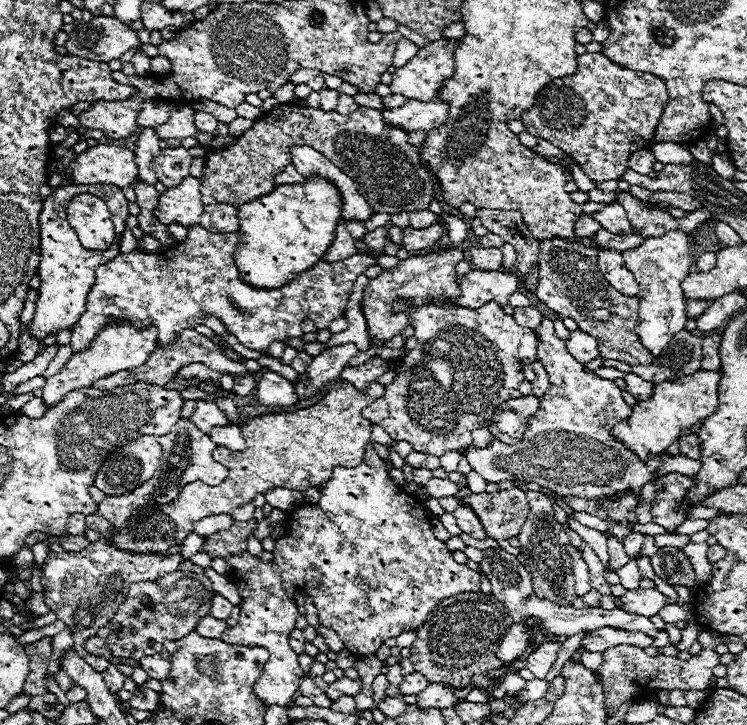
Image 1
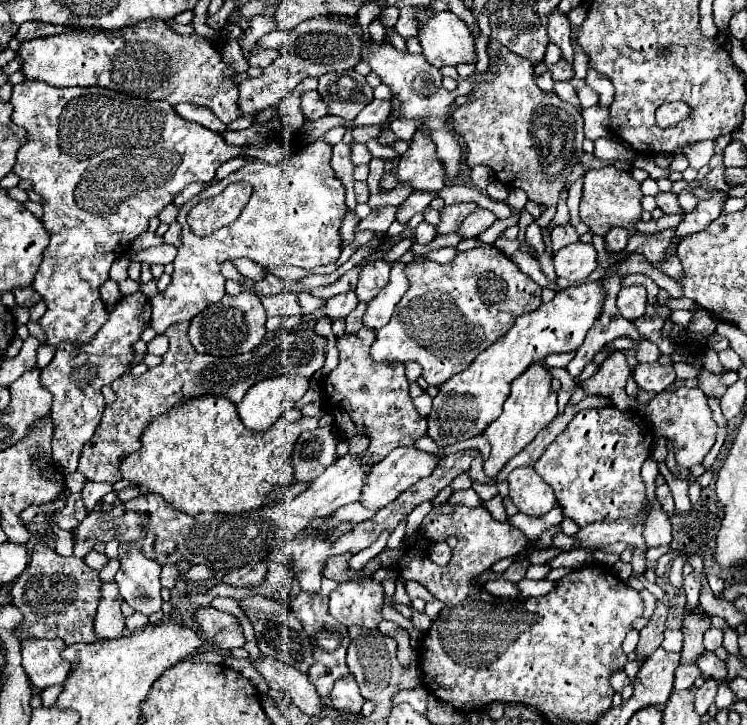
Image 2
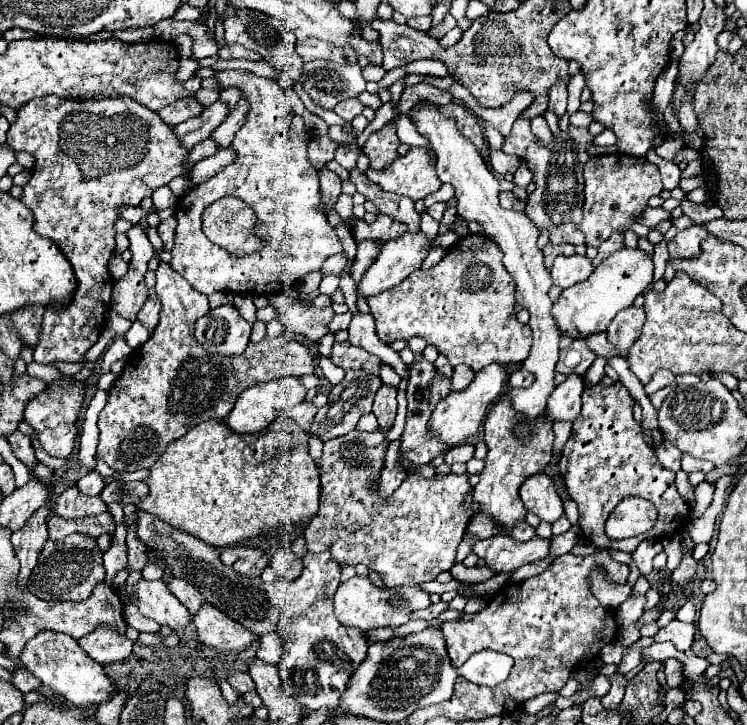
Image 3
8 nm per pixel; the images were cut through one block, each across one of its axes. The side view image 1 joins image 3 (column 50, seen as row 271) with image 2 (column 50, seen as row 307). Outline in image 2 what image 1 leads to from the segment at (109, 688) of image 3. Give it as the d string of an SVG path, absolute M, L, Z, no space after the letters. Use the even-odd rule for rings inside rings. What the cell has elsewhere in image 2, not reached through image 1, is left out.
M24 640L22 642L22 666L30 682L44 690L54 684L62 684L70 664L62 660L62 640Z

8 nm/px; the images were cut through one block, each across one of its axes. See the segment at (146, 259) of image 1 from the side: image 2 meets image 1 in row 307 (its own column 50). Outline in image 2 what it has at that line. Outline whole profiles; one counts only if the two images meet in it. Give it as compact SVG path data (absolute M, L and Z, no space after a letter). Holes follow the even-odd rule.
M22 82L22 84L16 84L14 86L14 92L12 92L12 98L10 98L10 104L14 106L14 114L12 114L12 124L18 124L18 126L24 126L26 128L26 142L20 146L18 150L18 160L16 160L16 166L14 166L14 174L18 174L20 178L26 178L32 182L34 190L42 196L42 208L44 208L44 216L42 216L42 222L44 222L44 228L50 232L50 242L44 250L44 256L42 256L42 262L40 262L40 268L34 276L34 284L32 288L42 296L42 300L46 302L46 314L38 320L38 324L42 326L42 330L46 332L48 336L48 344L50 346L60 346L62 342L72 342L74 346L82 346L82 344L88 344L96 332L102 328L102 324L108 320L108 310L106 310L106 304L102 302L100 298L100 286L110 278L108 272L110 272L110 266L116 258L120 258L128 250L130 250L130 242L134 240L134 236L142 234L148 230L148 220L152 216L158 216L160 210L164 206L168 206L174 196L178 196L188 184L192 182L210 182L214 180L214 174L218 170L220 164L224 164L226 160L230 158L236 158L236 156L254 156L254 158L262 158L266 162L280 162L284 160L284 156L288 156L286 152L286 142L278 142L276 138L268 140L266 144L258 144L258 146L246 146L244 152L242 148L236 148L236 146L230 146L226 144L226 140L222 140L220 134L208 130L206 126L202 124L196 124L196 122L190 122L190 120L184 120L180 118L174 108L164 102L164 100L140 100L140 98L132 98L132 96L126 96L126 94L120 94L120 92L114 92L114 90L106 90L106 88L98 88L98 86L92 86L92 88L54 88L50 84L44 84L44 82Z

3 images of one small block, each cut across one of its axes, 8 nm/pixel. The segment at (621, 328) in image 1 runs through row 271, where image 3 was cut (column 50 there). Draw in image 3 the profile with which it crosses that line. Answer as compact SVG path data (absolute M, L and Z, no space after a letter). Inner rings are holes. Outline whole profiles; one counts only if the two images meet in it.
M74 532L66 536L64 540L48 540L40 552L38 564L30 574L28 590L42 598L42 600L72 600L80 602L86 600L92 594L92 588L96 582L104 580L104 564L102 564L102 552L90 536L82 532Z

